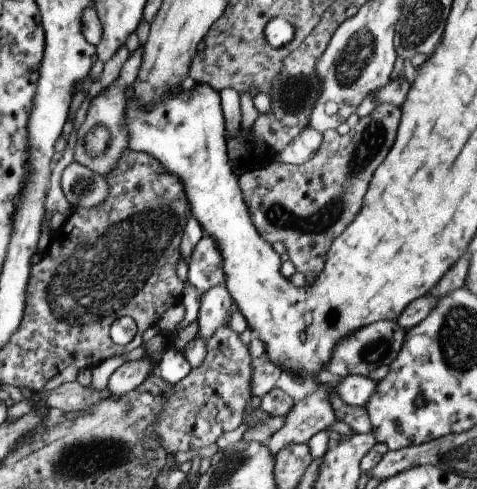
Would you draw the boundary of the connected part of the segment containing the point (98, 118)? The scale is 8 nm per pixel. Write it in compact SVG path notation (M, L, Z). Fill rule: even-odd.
M142 19L134 32L140 42L140 48L128 57L114 82L90 101L86 119L80 128L76 129L77 136L73 159L82 166L90 168L92 172L104 176L104 178L107 178L106 174L112 172L118 166L118 160L122 158L122 152L128 149L128 130L126 128L127 93L134 84L136 76L138 76L142 62L142 52L144 52L144 42L148 38L149 28L150 23Z

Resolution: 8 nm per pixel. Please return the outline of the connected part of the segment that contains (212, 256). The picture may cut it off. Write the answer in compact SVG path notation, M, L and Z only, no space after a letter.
M212 236L202 237L194 248L187 267L190 284L201 293L226 284L220 244L216 244L216 240L212 240Z

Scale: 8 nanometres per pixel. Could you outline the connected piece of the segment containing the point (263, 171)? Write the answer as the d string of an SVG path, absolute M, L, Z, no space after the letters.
M378 104L368 116L359 118L358 123L350 128L348 134L341 135L337 129L325 130L318 152L304 164L294 166L278 161L264 168L244 171L238 176L244 204L250 212L250 220L254 228L268 244L272 245L274 242L284 244L295 269L306 276L305 284L314 284L314 280L324 268L330 244L344 232L360 212L373 174L384 162L386 154L394 144L400 118L402 116L398 106Z

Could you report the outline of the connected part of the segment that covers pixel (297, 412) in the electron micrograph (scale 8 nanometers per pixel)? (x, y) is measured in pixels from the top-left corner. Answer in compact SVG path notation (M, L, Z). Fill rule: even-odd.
M339 381L318 383L312 393L306 395L288 412L286 422L275 432L267 445L275 456L280 449L292 443L308 443L320 430L328 431L337 421L335 410L330 402L330 394L338 394Z

